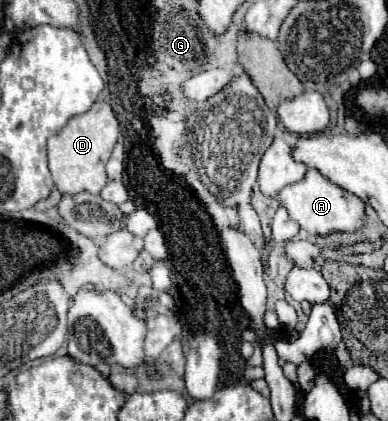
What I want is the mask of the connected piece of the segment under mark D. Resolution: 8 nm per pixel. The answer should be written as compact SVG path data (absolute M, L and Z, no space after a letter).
M94 103L86 113L74 115L56 135L48 139L48 167L54 185L60 193L76 195L78 191L90 191L98 195L108 183L104 165L118 141L120 125L108 103Z

